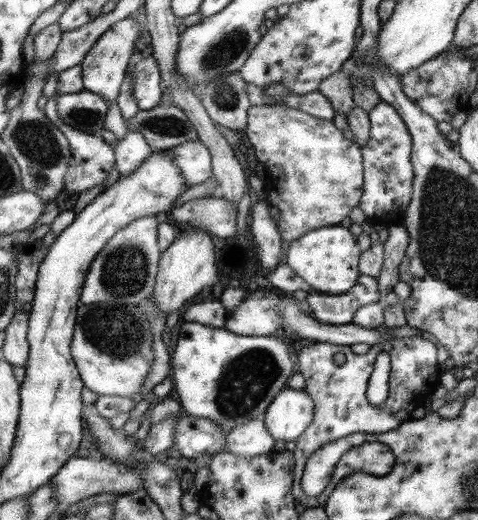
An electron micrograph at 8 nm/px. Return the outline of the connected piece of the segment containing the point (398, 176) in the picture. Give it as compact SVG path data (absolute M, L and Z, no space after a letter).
M386 101L380 102L368 113L370 116L370 141L362 148L365 168L365 185L359 207L367 219L383 228L404 223L407 206L413 193L413 136L405 120Z

